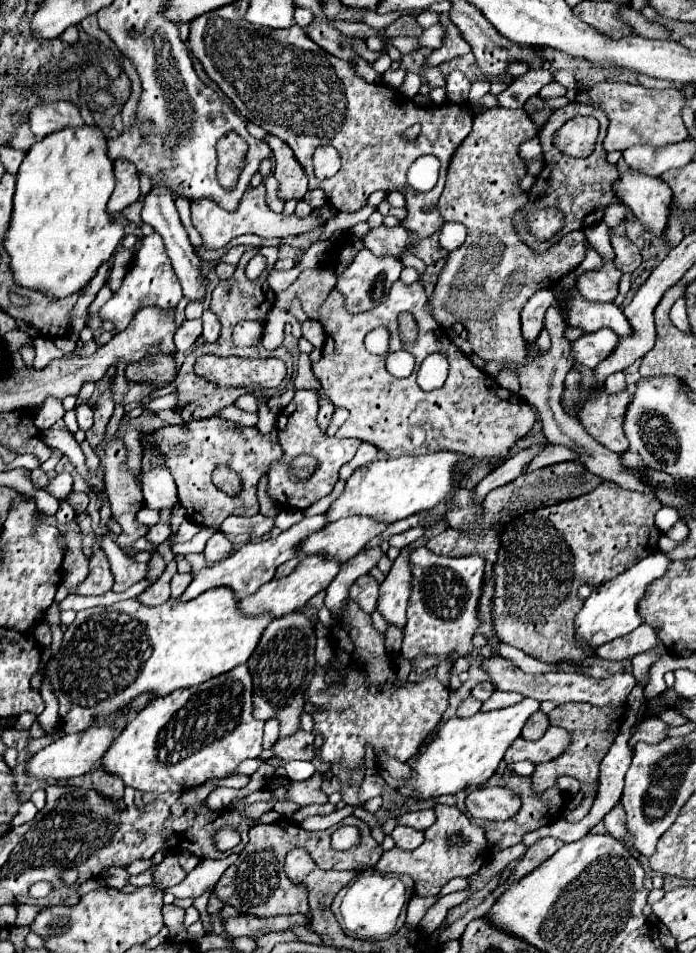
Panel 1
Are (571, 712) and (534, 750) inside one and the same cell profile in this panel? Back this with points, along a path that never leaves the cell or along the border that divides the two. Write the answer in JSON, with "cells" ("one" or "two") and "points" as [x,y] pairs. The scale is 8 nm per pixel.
{"cells":"two","points":[[536,766],[541,763],[557,760],[557,757],[566,753],[572,745],[573,736],[569,731],[562,727],[550,726]]}

